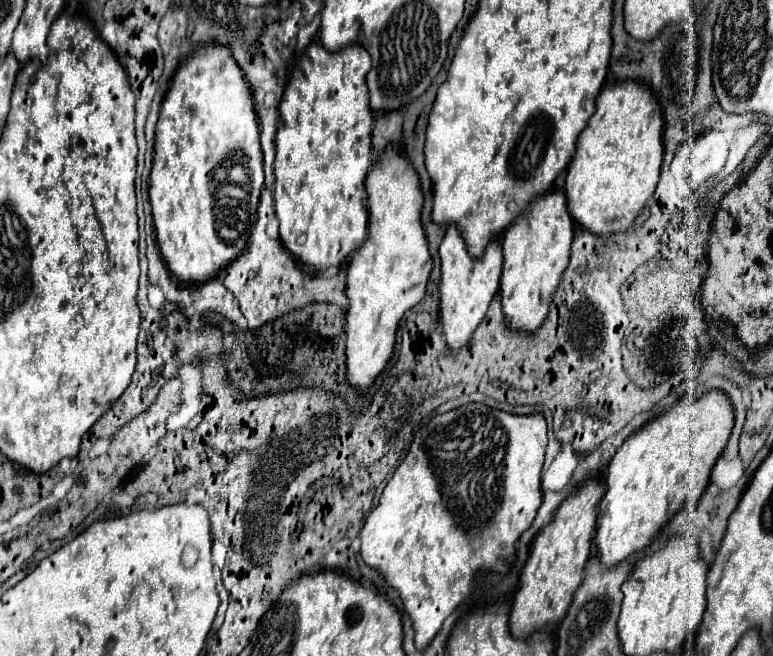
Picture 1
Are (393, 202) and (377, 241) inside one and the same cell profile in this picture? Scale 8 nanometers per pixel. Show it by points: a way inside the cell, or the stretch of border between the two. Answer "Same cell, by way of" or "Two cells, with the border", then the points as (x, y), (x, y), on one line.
Same cell, by way of (388, 222)

